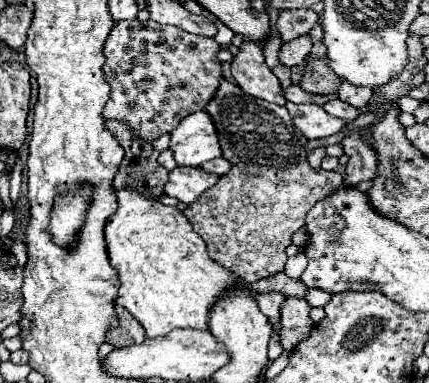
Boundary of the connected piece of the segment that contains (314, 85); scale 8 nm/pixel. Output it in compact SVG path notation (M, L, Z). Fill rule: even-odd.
M307 56L301 86L313 94L335 94L339 90L339 76L323 60Z

